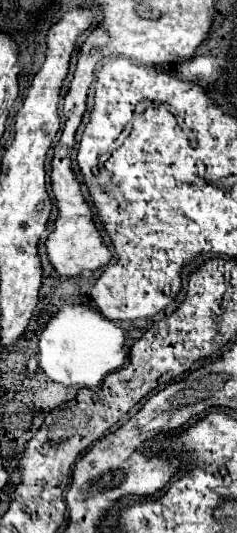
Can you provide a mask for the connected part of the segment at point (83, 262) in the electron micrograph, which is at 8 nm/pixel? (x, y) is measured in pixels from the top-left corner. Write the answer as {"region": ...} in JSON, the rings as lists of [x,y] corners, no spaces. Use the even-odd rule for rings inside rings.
{"region":[[[55,155],[51,165],[51,191],[53,191],[53,203],[57,207],[57,219],[53,223],[53,231],[49,233],[45,247],[47,247],[47,257],[53,269],[61,277],[73,277],[79,275],[83,269],[85,271],[97,271],[111,259],[111,251],[101,239],[101,233],[95,227],[93,221],[93,211],[83,199],[81,187],[77,179],[73,177],[71,171],[71,159],[69,155]]]}

